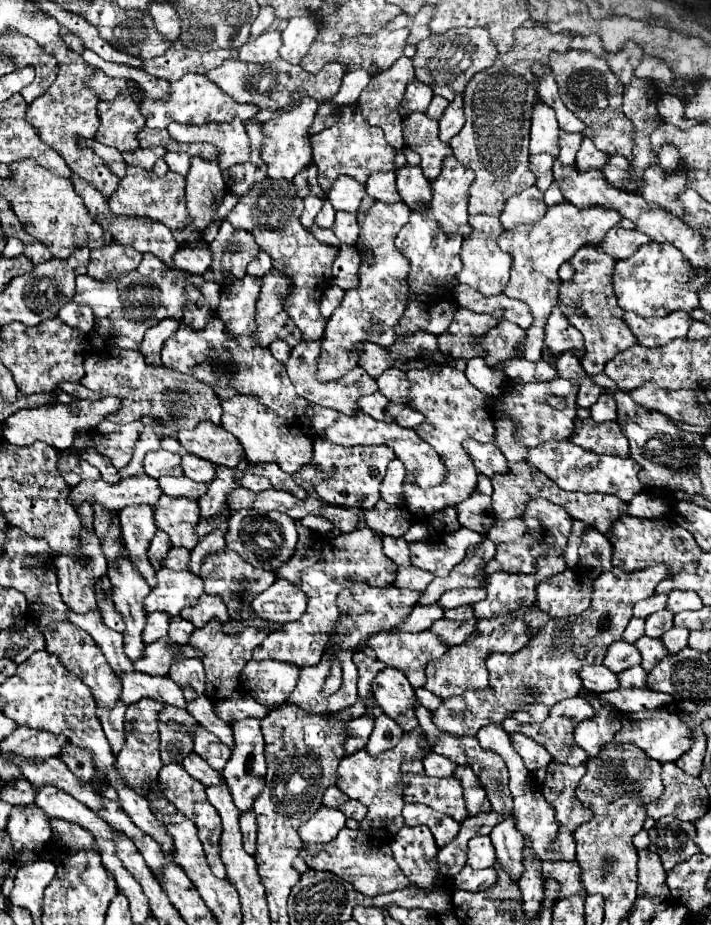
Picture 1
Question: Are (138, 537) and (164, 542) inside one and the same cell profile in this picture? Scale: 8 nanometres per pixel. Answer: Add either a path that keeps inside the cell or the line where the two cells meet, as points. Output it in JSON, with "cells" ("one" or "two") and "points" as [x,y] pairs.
{"cells":"two","points":[[156,571],[155,568],[153,568],[151,562],[148,561],[147,550],[148,543],[151,543],[152,535],[155,535],[155,532],[158,529]]}

